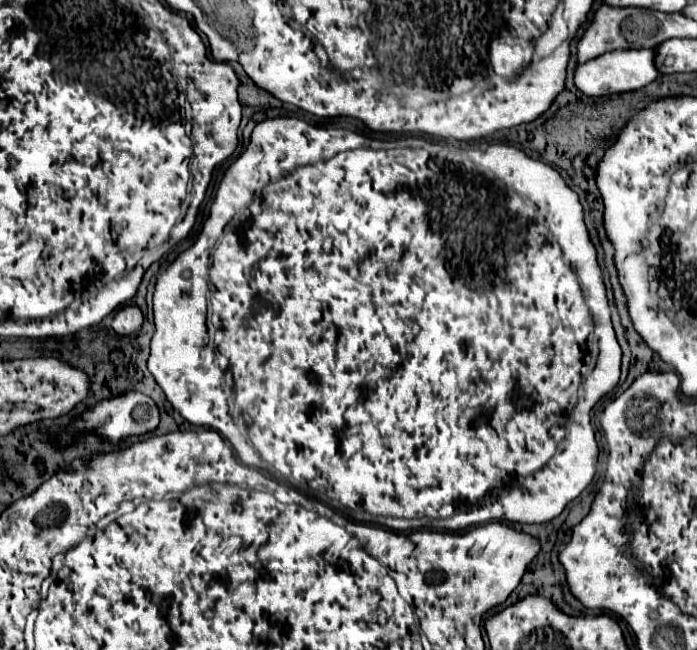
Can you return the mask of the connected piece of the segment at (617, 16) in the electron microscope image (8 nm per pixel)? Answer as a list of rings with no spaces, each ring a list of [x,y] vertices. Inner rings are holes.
[[[598,7],[592,21],[584,27],[582,37],[576,43],[576,63],[586,63],[608,51],[630,49],[632,43],[626,41],[620,33],[620,23],[630,13],[632,9],[626,7]]]

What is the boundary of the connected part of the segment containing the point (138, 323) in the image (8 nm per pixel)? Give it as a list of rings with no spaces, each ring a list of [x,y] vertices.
[[[128,305],[128,307],[122,307],[114,319],[112,319],[112,329],[120,335],[130,335],[130,333],[136,333],[140,331],[142,327],[142,311],[134,305]]]

